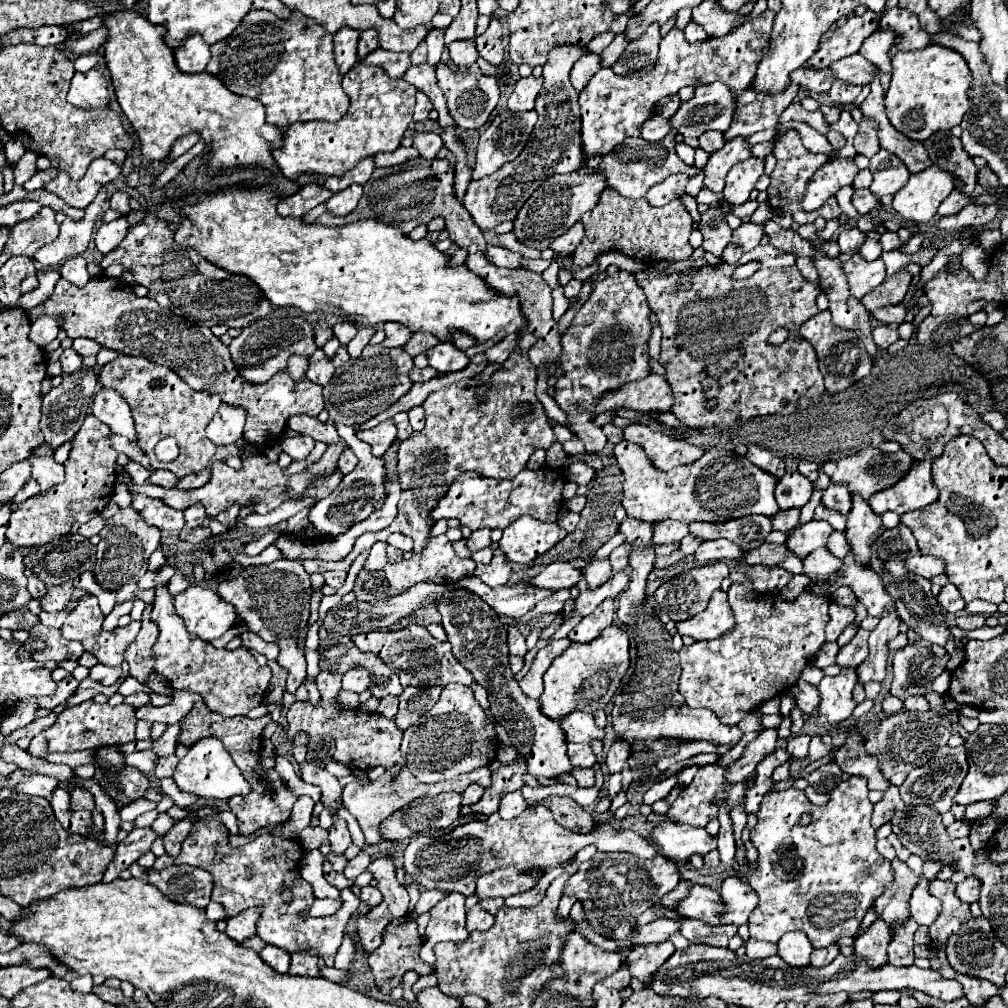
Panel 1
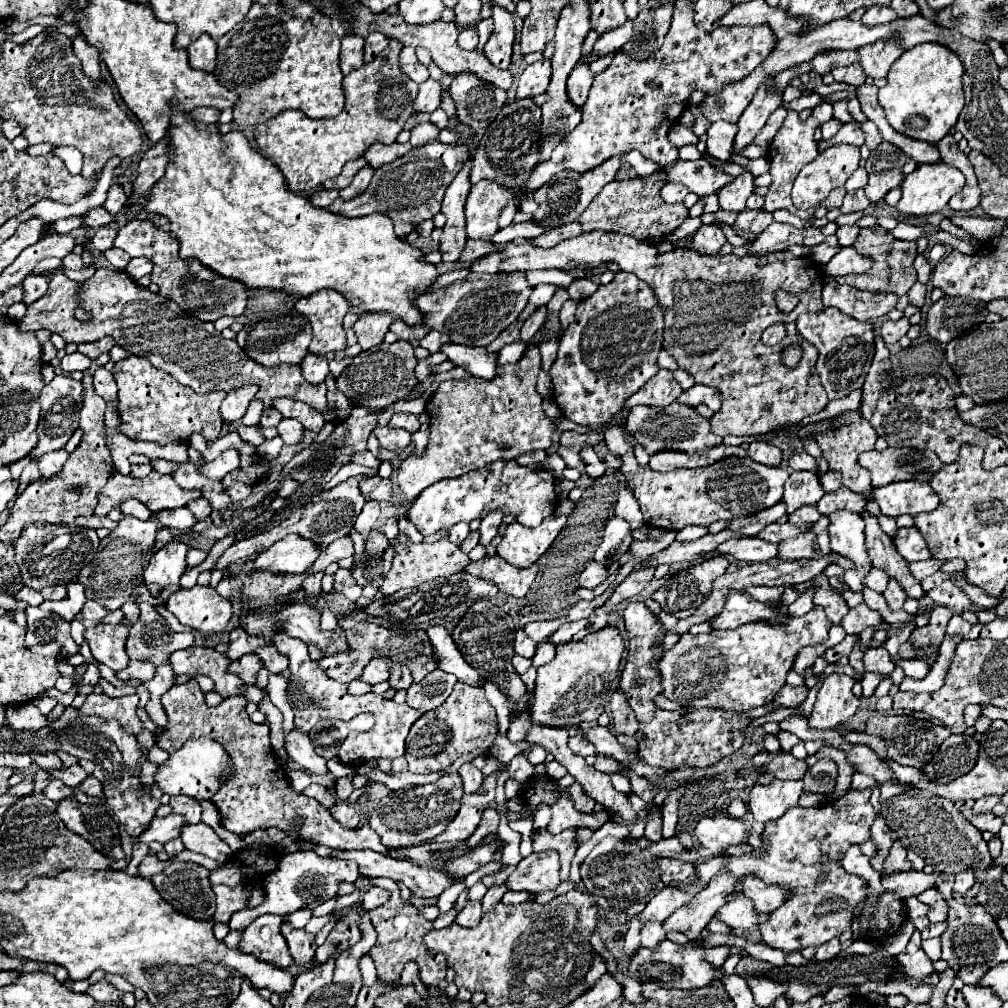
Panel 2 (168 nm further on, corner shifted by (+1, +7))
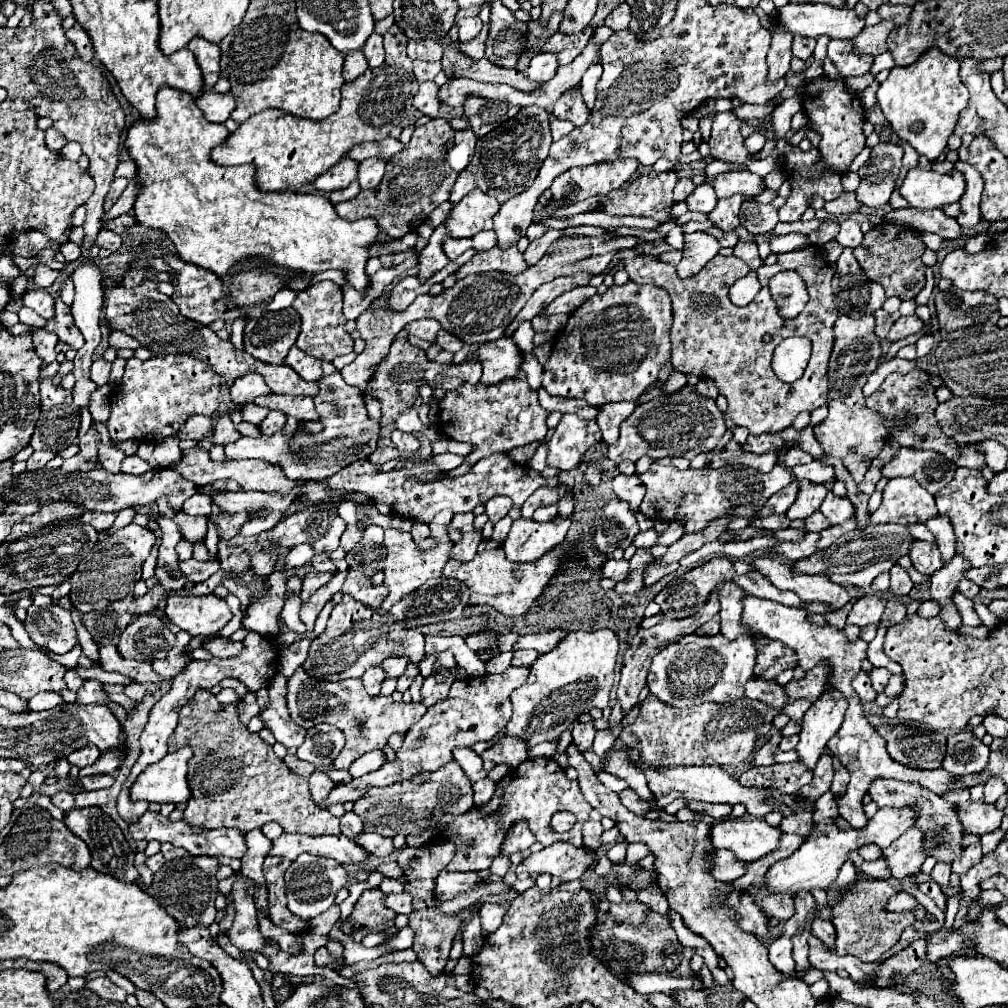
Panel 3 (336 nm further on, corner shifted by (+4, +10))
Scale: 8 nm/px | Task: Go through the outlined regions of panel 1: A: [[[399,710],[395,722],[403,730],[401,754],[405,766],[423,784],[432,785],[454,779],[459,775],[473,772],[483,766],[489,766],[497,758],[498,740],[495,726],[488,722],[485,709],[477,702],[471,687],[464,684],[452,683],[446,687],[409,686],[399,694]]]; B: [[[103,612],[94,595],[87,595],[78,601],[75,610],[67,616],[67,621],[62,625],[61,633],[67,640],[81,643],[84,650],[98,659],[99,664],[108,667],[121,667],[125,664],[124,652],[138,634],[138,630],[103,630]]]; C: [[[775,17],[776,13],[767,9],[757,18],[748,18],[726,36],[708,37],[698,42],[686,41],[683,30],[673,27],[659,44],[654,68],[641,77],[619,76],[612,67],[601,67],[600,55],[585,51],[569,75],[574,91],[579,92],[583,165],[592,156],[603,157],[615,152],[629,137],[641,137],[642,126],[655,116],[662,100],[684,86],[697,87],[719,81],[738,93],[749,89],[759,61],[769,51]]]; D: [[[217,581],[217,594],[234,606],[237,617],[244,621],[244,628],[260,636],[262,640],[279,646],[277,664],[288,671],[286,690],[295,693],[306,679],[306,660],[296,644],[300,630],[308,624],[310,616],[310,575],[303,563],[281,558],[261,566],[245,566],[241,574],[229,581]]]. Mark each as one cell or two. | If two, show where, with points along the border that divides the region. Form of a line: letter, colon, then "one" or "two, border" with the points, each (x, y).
A: two, border (443, 687), (437, 702), (403, 730)
B: one
C: two, border (601, 67), (589, 80), (579, 93)
D: one

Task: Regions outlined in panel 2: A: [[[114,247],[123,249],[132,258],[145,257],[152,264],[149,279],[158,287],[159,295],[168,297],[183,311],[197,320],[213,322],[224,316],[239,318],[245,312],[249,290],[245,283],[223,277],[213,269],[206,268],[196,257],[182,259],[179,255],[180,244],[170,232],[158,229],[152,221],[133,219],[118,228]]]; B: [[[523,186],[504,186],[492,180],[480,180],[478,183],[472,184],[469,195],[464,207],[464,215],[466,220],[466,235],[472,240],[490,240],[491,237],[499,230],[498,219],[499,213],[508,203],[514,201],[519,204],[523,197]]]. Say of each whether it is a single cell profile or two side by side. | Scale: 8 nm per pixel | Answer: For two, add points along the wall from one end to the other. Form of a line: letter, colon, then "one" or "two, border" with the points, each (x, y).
A: one
B: one

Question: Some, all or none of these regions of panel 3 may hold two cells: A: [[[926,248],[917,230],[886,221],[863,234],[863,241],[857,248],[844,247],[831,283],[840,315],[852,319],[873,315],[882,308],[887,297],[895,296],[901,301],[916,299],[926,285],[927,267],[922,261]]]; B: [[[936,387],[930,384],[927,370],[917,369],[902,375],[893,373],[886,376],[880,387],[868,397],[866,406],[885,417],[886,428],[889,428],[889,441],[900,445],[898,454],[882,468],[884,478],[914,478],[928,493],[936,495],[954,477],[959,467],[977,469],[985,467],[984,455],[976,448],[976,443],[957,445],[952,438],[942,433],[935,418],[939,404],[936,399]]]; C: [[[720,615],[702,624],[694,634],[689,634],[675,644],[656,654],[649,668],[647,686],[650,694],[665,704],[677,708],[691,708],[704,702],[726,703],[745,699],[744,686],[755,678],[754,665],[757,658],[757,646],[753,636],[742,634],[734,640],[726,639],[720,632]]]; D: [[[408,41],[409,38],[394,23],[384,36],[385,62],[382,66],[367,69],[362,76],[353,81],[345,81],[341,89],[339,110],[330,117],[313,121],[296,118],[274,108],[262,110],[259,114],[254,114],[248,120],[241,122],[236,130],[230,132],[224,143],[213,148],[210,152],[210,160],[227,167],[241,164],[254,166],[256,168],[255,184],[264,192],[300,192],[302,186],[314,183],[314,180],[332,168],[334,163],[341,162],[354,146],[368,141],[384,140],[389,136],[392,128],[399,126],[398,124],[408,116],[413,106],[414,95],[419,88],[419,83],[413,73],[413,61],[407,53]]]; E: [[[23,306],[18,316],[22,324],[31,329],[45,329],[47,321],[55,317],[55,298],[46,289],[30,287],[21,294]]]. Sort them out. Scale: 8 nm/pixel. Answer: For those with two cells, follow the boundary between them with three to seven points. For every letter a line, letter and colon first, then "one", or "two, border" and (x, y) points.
A: two, border (853, 249), (853, 255), (862, 272), (870, 280), (877, 282), (882, 287), (886, 297)
B: two, border (901, 447), (934, 449), (945, 455), (958, 467)
C: two, border (694, 633), (700, 635), (720, 633)
D: one
E: two, border (23, 306), (30, 307), (46, 321)

